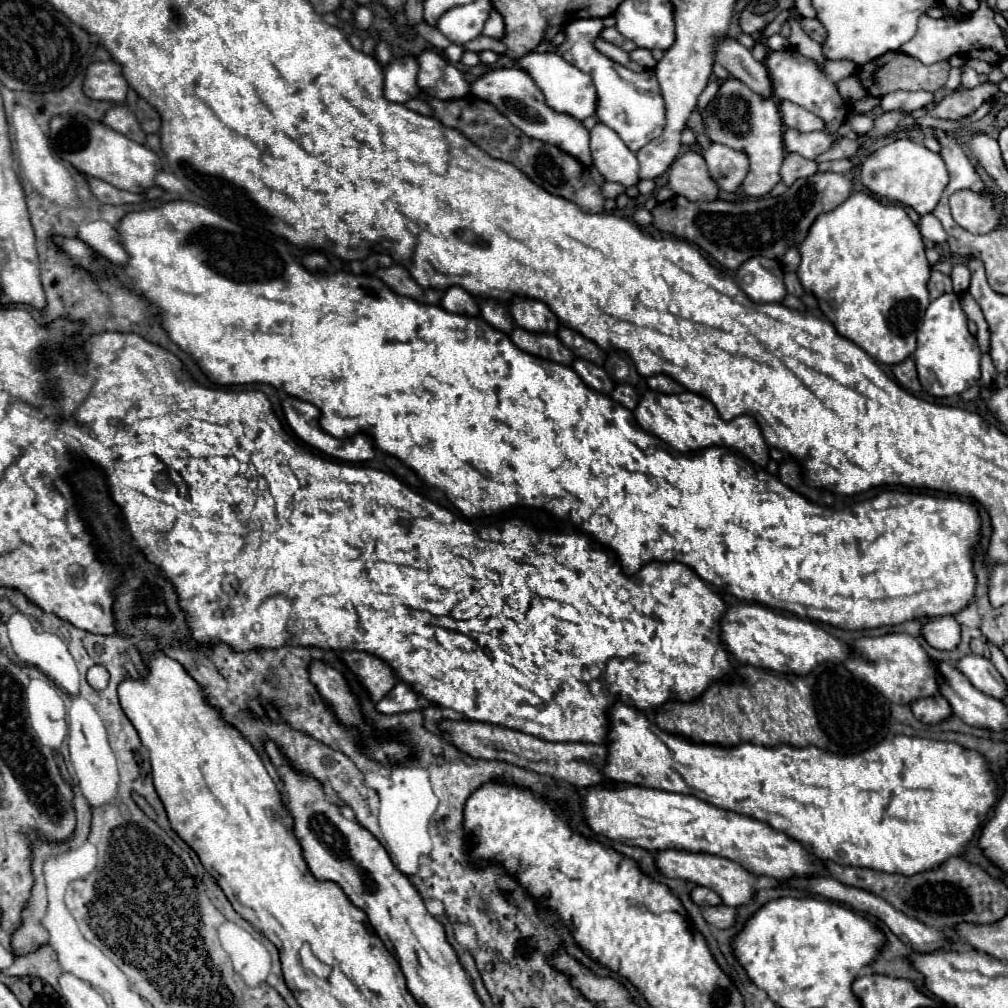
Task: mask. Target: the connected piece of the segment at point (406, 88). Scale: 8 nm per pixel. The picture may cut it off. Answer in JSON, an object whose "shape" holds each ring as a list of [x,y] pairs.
{"shape":[[[414,56],[392,60],[384,68],[384,98],[402,104],[414,98],[420,92],[416,84],[416,72],[418,72],[418,62]]]}

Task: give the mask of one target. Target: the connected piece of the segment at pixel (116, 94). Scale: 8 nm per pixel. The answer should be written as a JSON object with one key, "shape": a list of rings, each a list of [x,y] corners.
{"shape":[[[112,60],[110,62],[92,62],[86,68],[82,92],[92,100],[124,102],[128,84],[122,78],[120,66],[116,62],[112,62]]]}

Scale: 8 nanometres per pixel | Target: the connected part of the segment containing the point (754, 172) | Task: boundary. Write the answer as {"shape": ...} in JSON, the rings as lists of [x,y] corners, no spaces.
{"shape":[[[728,78],[720,84],[718,94],[710,100],[710,104],[700,114],[706,126],[704,132],[712,142],[730,146],[748,156],[750,172],[742,184],[744,192],[752,198],[760,198],[768,194],[780,182],[780,166],[784,160],[782,120],[774,98],[764,98],[752,92],[744,82],[736,78]]]}

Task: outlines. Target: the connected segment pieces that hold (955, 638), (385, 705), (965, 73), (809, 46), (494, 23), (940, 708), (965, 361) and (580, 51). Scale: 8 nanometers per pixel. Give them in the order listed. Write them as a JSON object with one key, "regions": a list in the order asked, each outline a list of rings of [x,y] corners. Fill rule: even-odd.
{"regions":[[[[936,616],[926,620],[920,634],[938,650],[954,650],[960,642],[960,626],[953,616]]],[[[398,682],[378,704],[376,710],[380,714],[392,716],[392,714],[400,714],[400,712],[408,712],[408,710],[416,710],[418,708],[418,694],[406,686],[404,682]]],[[[962,66],[962,86],[964,88],[974,88],[980,84],[980,76],[976,70],[972,70],[970,66]]],[[[790,16],[788,22],[790,22],[790,26],[792,26],[792,34],[790,34],[790,38],[788,38],[790,44],[792,44],[800,54],[808,56],[808,58],[814,60],[818,66],[822,66],[822,64],[826,62],[826,56],[824,56],[824,52],[822,52],[822,46],[816,44],[816,42],[800,28],[800,22],[798,22],[796,16]]],[[[492,10],[484,28],[482,28],[482,34],[484,36],[502,36],[502,32],[504,32],[504,20],[496,10]]],[[[934,694],[928,698],[918,698],[910,704],[910,708],[912,708],[912,714],[924,724],[936,724],[952,714],[948,700],[940,694]]],[[[954,292],[942,294],[932,300],[924,322],[918,330],[918,346],[914,352],[914,362],[918,368],[918,378],[924,390],[932,396],[954,396],[962,394],[980,380],[980,358],[982,352],[976,338],[968,332],[968,318],[960,306],[960,298]]],[[[582,18],[582,20],[570,22],[564,28],[566,42],[562,42],[556,48],[556,52],[566,62],[570,62],[572,66],[576,66],[582,72],[592,76],[594,86],[598,90],[598,108],[596,108],[598,120],[604,122],[608,128],[612,128],[632,152],[638,152],[644,144],[658,138],[664,130],[664,124],[666,124],[664,98],[660,94],[660,86],[654,76],[654,70],[648,68],[642,72],[634,72],[634,70],[606,58],[592,46],[592,42],[598,38],[602,28],[604,28],[604,24],[600,18]]]]}

